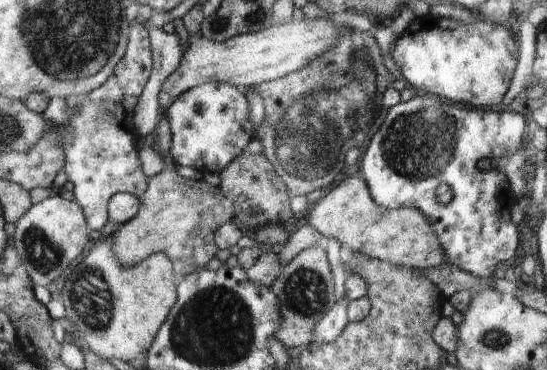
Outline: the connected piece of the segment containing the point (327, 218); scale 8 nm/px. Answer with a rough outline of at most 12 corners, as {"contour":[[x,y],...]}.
{"contour":[[343,179],[307,215],[324,240],[393,266],[445,261],[416,208]]}

